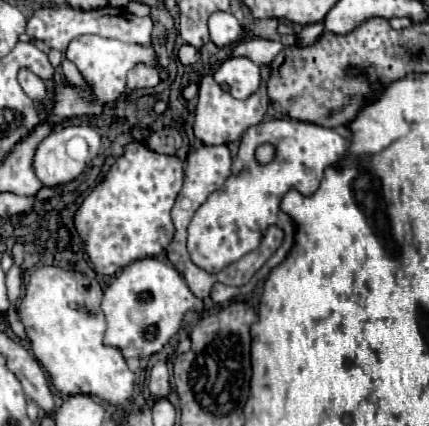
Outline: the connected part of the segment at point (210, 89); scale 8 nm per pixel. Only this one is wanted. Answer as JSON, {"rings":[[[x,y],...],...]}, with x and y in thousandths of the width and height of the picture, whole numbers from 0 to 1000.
{"rings":[[[613,153],[608,157],[608,200],[576,232],[548,232],[543,223],[520,214],[492,176],[478,176],[464,200],[464,237],[459,237],[459,256],[455,256],[455,298],[450,298],[455,322],[464,331],[473,331],[478,340],[520,340],[520,336],[538,336],[538,331],[557,326],[566,317],[566,308],[576,308],[585,293],[599,293],[613,279],[622,246],[627,246],[627,228],[622,228],[627,171],[632,171],[632,157]]]}

